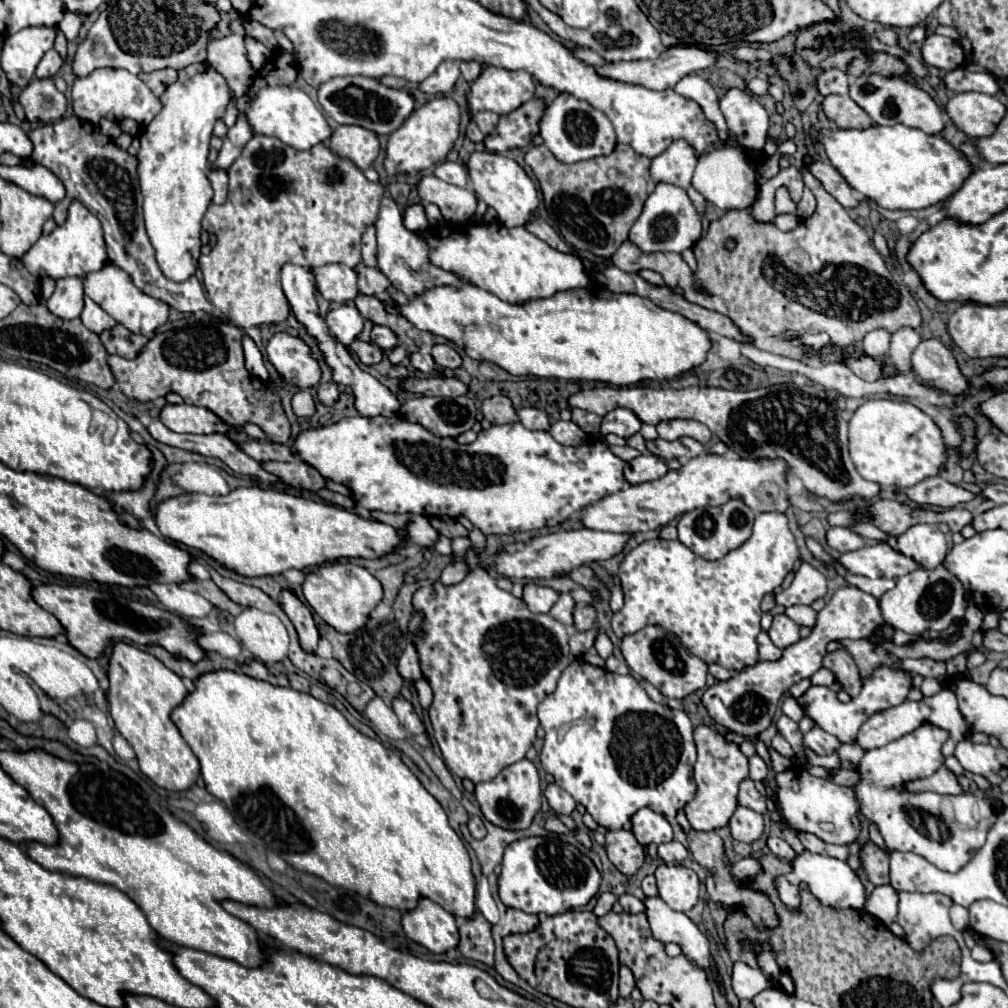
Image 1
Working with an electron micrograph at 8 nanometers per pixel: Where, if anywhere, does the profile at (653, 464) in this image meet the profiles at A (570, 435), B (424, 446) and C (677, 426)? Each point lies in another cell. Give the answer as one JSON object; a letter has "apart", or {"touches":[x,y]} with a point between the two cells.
{"A":"apart","B":{"touches":[623,473]},"C":"apart"}

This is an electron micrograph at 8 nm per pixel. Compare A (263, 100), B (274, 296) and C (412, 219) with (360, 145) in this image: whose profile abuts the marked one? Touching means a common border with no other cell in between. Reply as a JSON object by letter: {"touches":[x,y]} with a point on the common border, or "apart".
{"A":{"touches":[331,135]},"B":{"touches":[343,157]},"C":"apart"}

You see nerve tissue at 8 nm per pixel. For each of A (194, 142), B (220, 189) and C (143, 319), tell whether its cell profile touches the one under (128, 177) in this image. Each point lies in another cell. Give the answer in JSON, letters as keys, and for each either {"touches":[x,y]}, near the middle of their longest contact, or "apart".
{"A":{"touches":[147,233]},"B":"apart","C":{"touches":[137,286]}}

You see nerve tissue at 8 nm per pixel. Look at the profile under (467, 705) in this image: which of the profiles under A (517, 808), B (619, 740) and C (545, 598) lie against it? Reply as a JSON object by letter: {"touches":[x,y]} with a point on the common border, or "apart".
{"A":{"touches":[500,772]},"B":{"touches":[551,692]},"C":{"touches":[531,610]}}

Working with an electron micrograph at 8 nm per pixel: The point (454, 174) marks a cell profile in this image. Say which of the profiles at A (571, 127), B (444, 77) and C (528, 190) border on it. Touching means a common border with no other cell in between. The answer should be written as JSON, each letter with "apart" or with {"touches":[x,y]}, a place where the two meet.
{"A":"apart","B":"apart","C":{"touches":[467,174]}}

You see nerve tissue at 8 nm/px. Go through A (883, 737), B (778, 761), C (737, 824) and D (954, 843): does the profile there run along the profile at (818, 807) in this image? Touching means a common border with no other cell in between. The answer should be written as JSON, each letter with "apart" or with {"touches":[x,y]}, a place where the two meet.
{"A":"apart","B":{"touches":[784,770]},"C":"apart","D":{"touches":[856,798]}}

